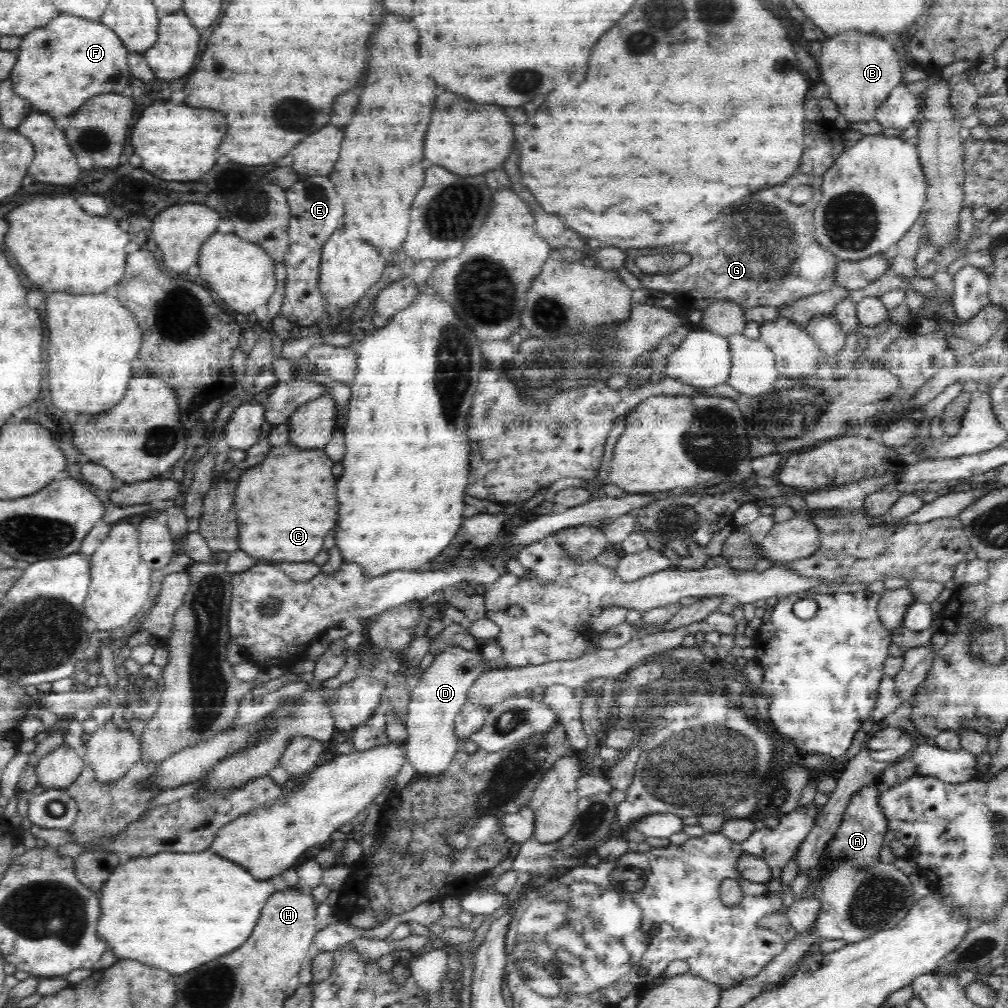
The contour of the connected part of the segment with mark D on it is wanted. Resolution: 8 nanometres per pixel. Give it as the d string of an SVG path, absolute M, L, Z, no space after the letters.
M448 646L435 656L434 662L424 671L422 678L413 682L404 723L408 729L408 762L414 766L417 776L431 777L443 773L452 764L459 742L454 721L467 703L470 688L485 672L485 663L480 649L468 651L460 646Z

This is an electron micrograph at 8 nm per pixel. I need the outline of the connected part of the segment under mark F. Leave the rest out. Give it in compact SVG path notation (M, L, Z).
M60 12L46 26L36 27L26 33L21 37L16 53L17 57L8 78L12 81L14 92L27 98L35 111L47 113L54 118L72 114L92 94L100 94L100 90L120 90L121 93L124 86L138 81L131 75L127 61L129 50L122 44L119 36L101 22L70 13Z

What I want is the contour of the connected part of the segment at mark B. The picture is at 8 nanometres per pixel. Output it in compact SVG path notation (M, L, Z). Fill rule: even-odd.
M844 30L824 42L817 60L821 80L829 88L832 101L838 105L838 114L852 123L872 120L875 110L896 85L904 82L896 48L882 37L864 36L856 30Z

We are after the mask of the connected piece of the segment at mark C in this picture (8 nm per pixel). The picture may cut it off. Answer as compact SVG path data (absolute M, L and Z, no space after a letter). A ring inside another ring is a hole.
M292 442L284 446L276 446L262 460L262 464L254 466L246 474L240 476L235 490L234 508L238 514L238 530L240 530L240 550L250 556L266 562L306 562L312 560L320 550L324 536L336 524L338 518L338 502L336 502L336 478L332 474L334 462L328 456L314 449L300 449Z

